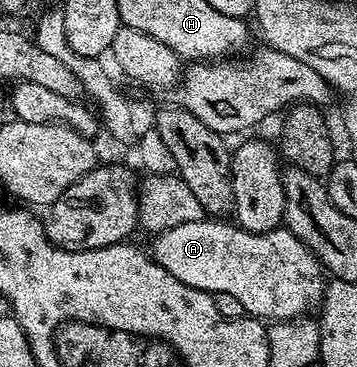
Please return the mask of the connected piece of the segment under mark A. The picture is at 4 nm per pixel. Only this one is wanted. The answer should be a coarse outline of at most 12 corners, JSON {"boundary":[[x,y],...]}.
{"boundary":[[224,219],[151,238],[174,279],[265,323],[321,304],[325,270],[288,228]]}

